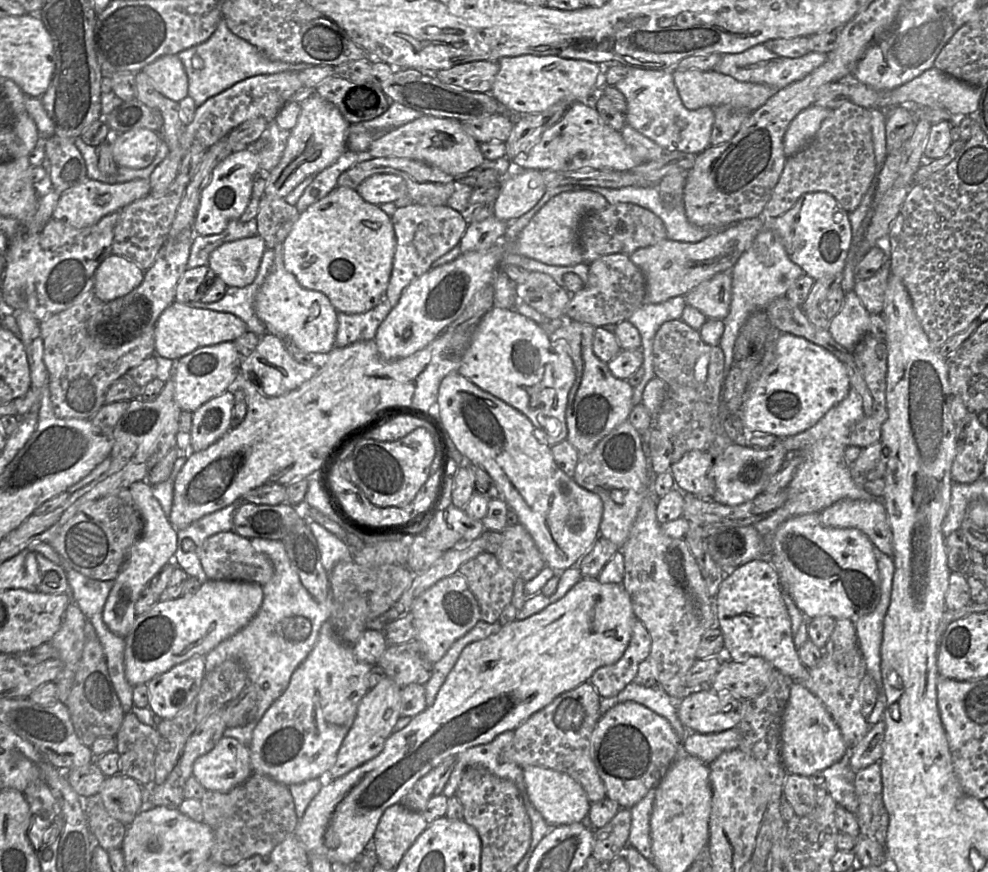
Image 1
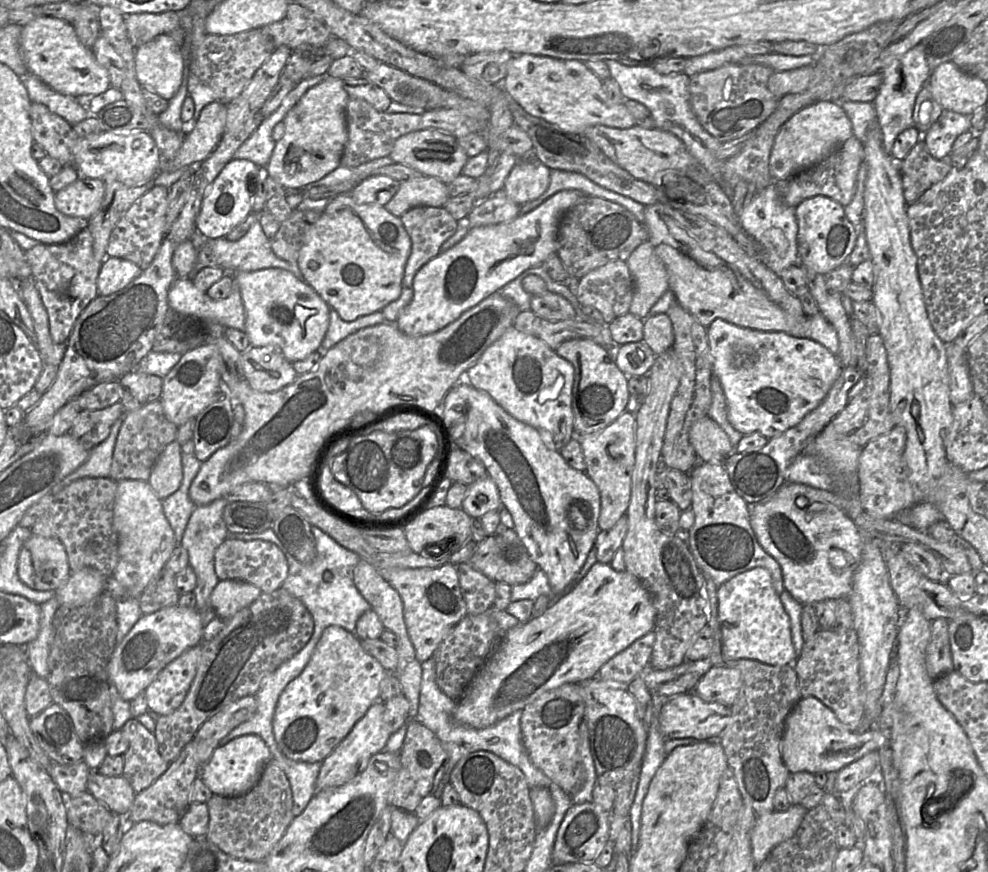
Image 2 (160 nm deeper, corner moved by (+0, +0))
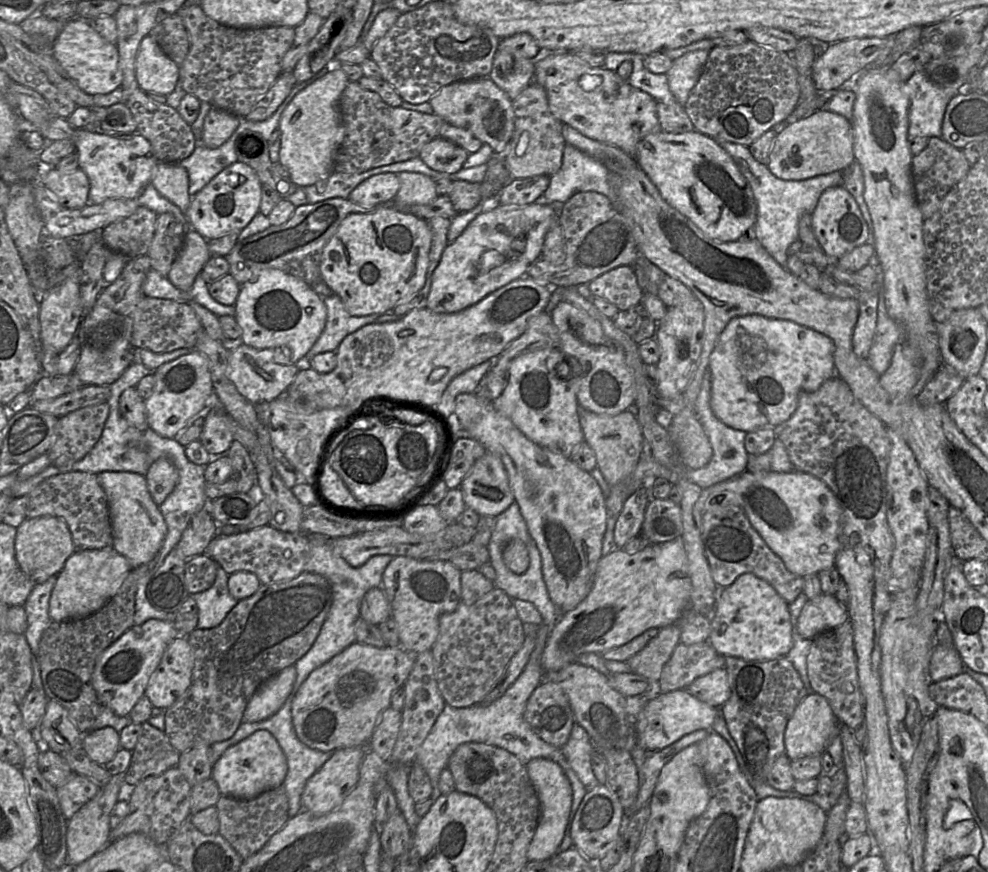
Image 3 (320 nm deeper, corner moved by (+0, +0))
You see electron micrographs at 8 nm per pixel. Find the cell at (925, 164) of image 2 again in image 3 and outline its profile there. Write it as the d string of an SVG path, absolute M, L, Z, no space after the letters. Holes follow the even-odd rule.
M930 137L927 146L920 153L913 155L913 186L923 220L930 218L939 209L947 193L965 177L971 166L962 149L952 146L941 137Z

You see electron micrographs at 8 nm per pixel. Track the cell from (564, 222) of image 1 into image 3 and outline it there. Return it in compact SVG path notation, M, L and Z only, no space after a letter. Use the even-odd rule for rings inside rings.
M536 201L522 206L506 206L495 202L479 213L443 250L439 264L432 274L426 308L436 313L456 313L479 302L509 282L525 276L527 268L541 255L546 233L558 222L558 206L539 204ZM515 227L524 229L523 238L517 239L512 236Z

